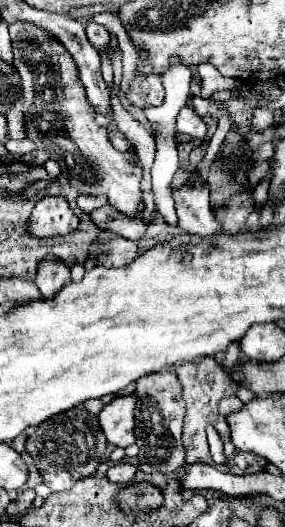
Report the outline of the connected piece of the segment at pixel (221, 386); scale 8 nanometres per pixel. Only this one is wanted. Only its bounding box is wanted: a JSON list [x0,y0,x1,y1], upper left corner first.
[176,357,238,465]

